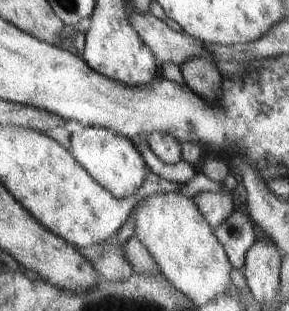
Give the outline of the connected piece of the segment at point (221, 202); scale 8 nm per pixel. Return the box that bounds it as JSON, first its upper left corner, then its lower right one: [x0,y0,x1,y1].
[191,189,233,228]

